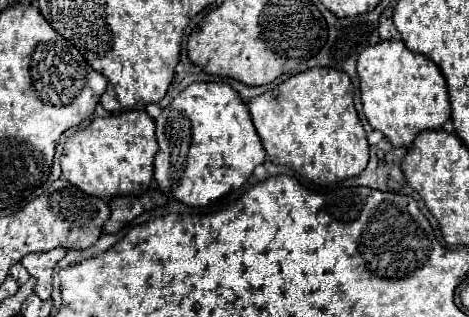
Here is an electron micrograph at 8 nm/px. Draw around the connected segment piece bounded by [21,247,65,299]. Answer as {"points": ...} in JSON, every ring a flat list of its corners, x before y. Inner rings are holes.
{"points":[[55,247,49,253,29,253,21,259,23,267,29,271,29,275,33,279,37,279,35,283,35,293,41,299,49,299,51,297,51,275,53,275,53,267,57,265,59,259,63,259,65,249]]}

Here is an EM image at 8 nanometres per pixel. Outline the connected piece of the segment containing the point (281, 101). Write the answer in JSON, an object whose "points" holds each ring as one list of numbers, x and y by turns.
{"points":[[329,67,307,69,251,99,247,107,271,163,285,165,321,187,357,177,367,167,369,143,353,105,347,73]]}

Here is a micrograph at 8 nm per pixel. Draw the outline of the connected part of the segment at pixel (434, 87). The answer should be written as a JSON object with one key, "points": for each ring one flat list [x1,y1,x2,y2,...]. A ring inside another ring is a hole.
{"points":[[399,39,381,41,367,47,357,59,357,75,361,81,361,103,367,121,381,131,393,147,409,147,417,133,441,127,449,115,449,95,439,67,405,47]]}

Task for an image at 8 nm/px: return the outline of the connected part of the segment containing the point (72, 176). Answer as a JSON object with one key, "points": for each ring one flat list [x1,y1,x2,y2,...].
{"points":[[123,111,123,113,111,113,109,117,95,117,85,129,73,133,61,155,61,169,63,177,81,189,87,195,95,197,117,197,117,195,141,195,149,189,153,181,153,161,157,153,157,141,155,141,155,121,145,111]]}

